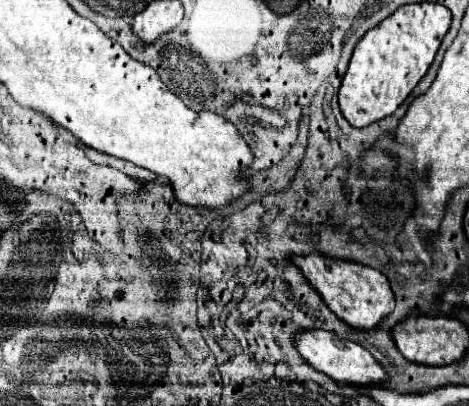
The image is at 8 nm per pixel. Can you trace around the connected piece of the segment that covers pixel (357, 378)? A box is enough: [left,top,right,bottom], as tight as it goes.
[295,331,389,385]

